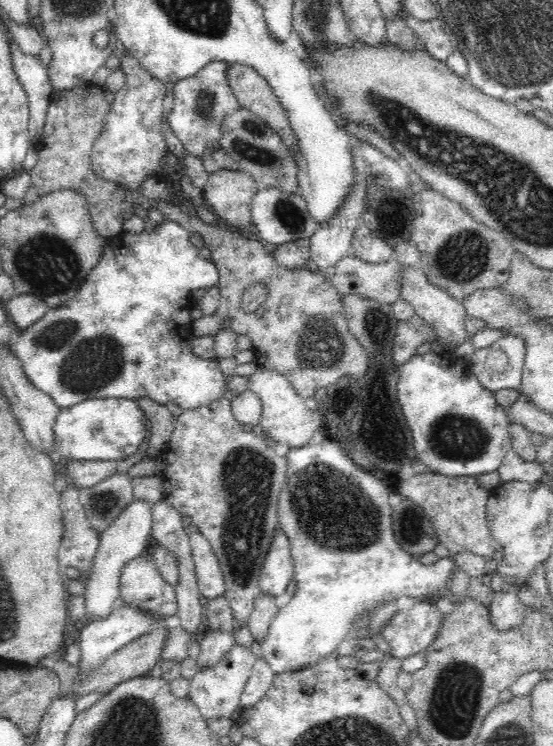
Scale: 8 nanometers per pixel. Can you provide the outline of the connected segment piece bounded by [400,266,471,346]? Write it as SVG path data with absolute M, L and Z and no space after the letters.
M401 266L401 268L403 268L403 274L401 275L402 287L400 287L401 298L411 305L420 319L432 326L435 338L444 340L444 342L454 346L456 344L461 345L465 340L468 340L471 336L466 333L464 323L466 323L468 315L463 304L450 297L446 291L430 284L421 268L408 266Z

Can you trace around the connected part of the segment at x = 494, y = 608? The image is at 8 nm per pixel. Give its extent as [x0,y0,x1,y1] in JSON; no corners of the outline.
[489,590,524,630]

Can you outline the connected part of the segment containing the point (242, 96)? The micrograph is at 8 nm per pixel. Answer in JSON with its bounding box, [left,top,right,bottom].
[225,63,299,162]

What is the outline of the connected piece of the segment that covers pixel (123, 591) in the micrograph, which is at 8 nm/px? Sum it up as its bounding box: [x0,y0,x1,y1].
[117,549,178,618]

